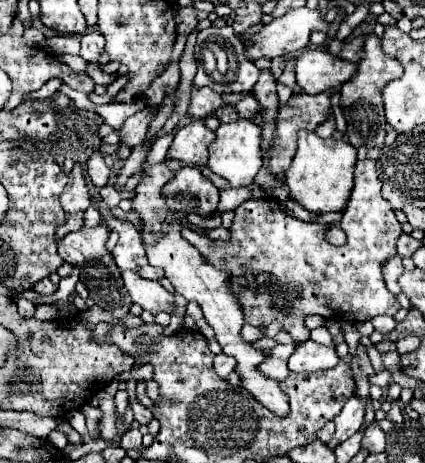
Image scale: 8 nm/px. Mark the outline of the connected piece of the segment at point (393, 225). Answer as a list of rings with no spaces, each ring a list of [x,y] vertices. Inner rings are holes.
[[[366,158],[356,162],[354,190],[340,220],[340,228],[348,236],[344,246],[332,246],[326,242],[324,234],[330,226],[302,222],[270,198],[246,200],[234,212],[230,240],[210,240],[208,236],[198,236],[190,228],[184,228],[182,234],[190,244],[202,250],[212,266],[232,274],[230,288],[240,302],[248,324],[268,326],[272,320],[280,320],[282,328],[296,342],[306,342],[310,330],[302,324],[302,318],[308,314],[326,316],[336,322],[366,322],[378,314],[394,316],[400,310],[396,296],[390,294],[384,284],[382,264],[396,254],[396,240],[402,234],[402,224],[396,222],[390,202],[382,196],[376,160]],[[242,264],[254,274],[272,274],[274,280],[270,288],[260,288],[258,292],[238,288],[238,266]]]

